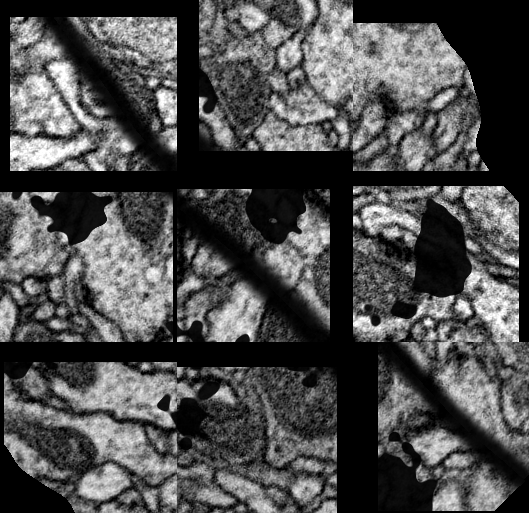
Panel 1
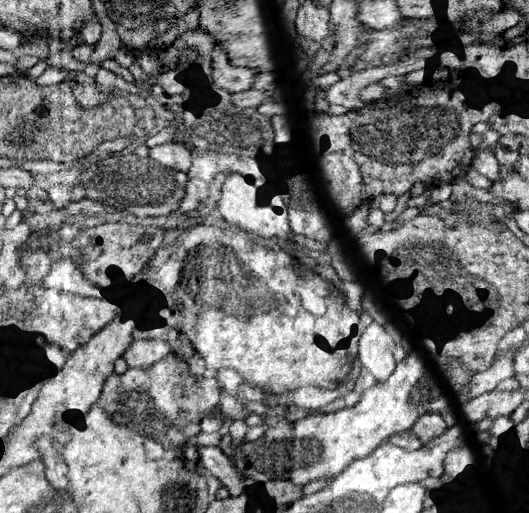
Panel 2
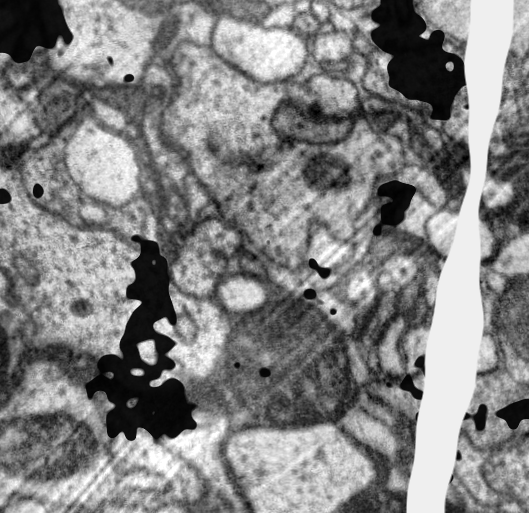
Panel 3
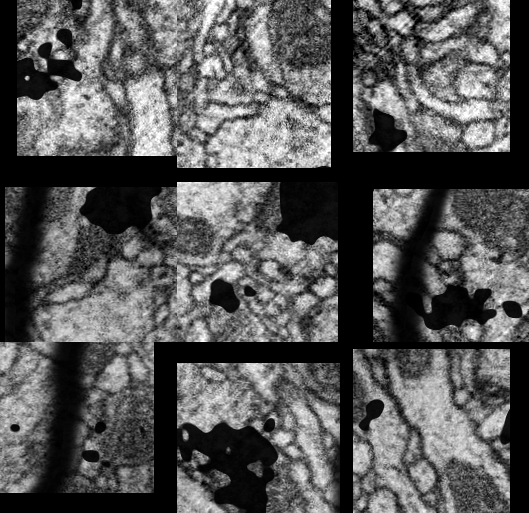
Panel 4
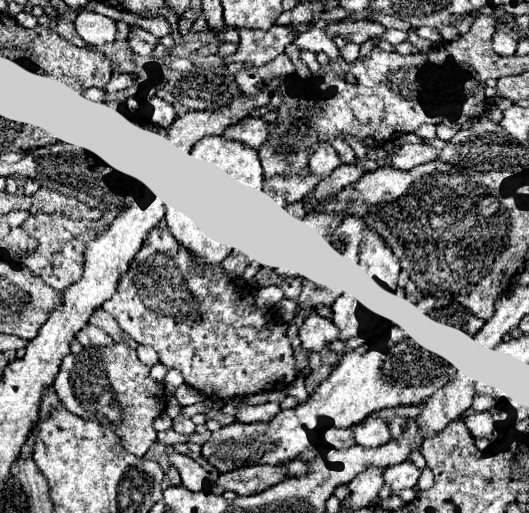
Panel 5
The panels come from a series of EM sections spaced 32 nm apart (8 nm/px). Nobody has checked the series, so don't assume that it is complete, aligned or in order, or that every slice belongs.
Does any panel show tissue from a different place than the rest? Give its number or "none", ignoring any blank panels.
3

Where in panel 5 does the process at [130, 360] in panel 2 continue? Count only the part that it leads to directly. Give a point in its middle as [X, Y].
[92, 335]

